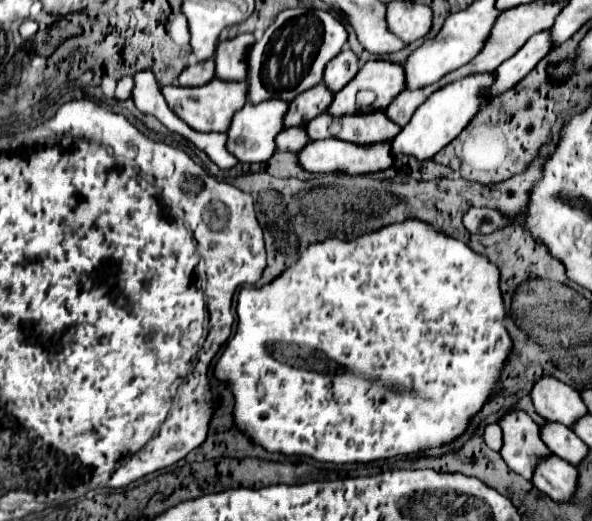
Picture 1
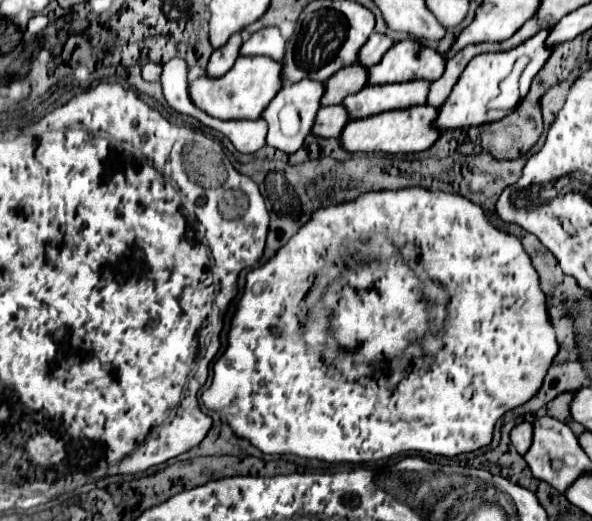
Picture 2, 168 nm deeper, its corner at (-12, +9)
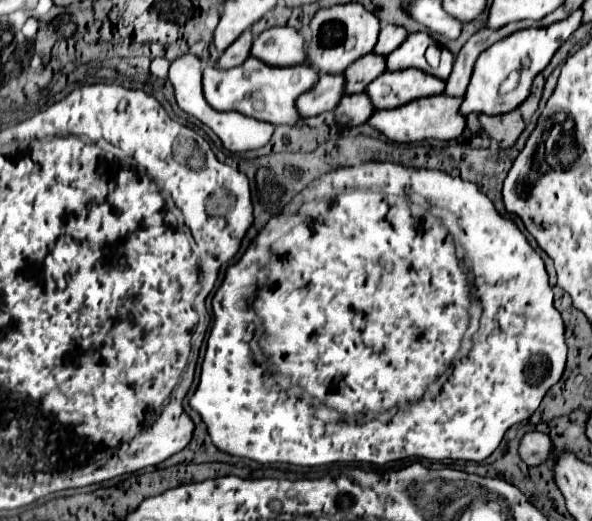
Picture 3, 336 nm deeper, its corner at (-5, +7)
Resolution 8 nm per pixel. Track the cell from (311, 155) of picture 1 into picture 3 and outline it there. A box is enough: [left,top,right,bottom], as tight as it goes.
[369,93,467,143]

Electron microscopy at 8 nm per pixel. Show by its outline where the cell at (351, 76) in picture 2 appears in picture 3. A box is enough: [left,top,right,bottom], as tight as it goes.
[345,53,385,95]

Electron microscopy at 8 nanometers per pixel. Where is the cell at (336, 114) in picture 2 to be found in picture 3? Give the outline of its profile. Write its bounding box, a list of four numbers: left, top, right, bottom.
[335,93,375,127]

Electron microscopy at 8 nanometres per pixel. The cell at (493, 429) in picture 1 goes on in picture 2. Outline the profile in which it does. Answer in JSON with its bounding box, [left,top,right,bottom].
[510,423,532,455]

